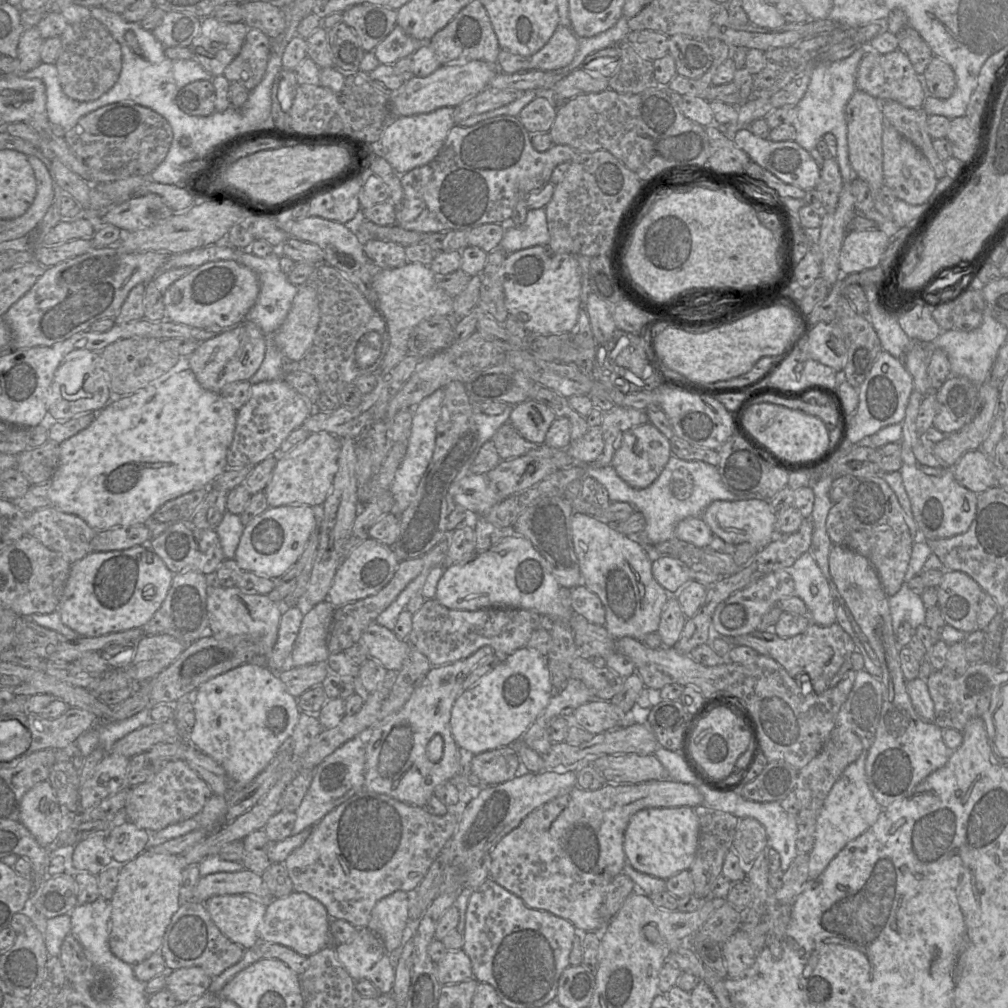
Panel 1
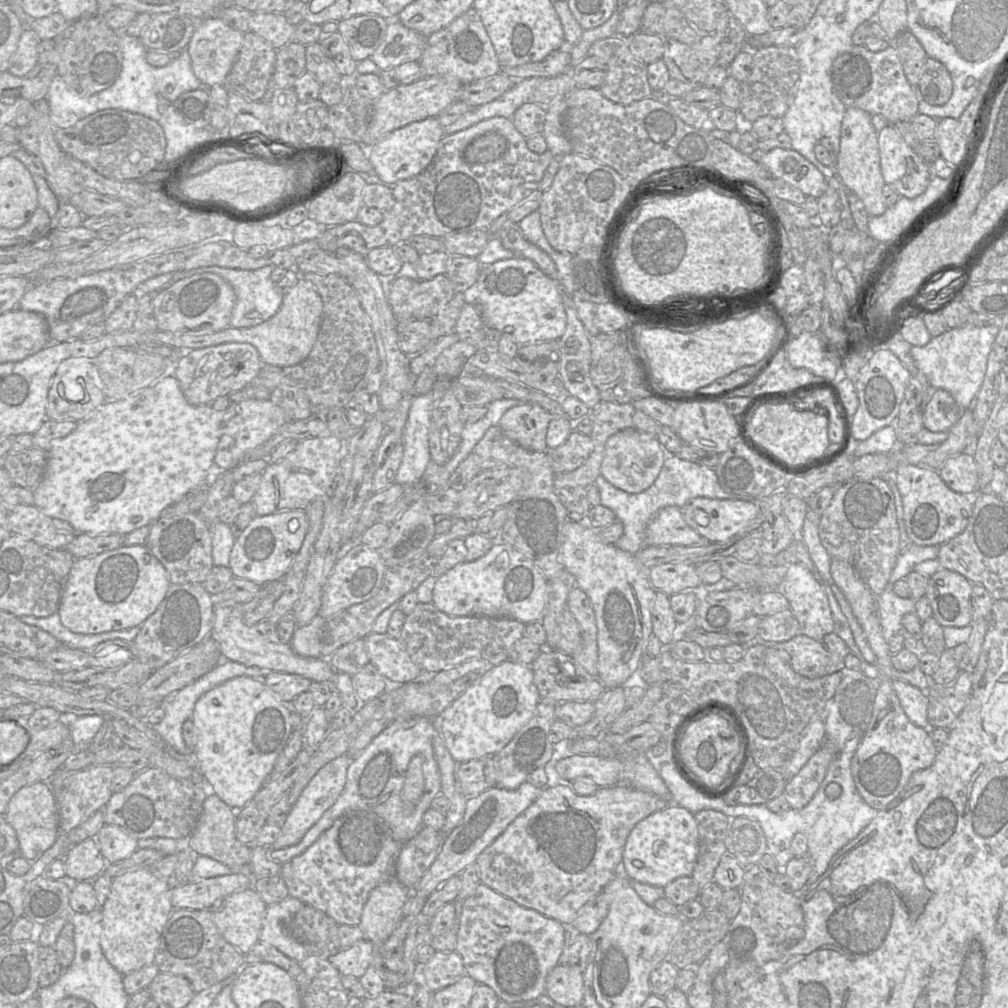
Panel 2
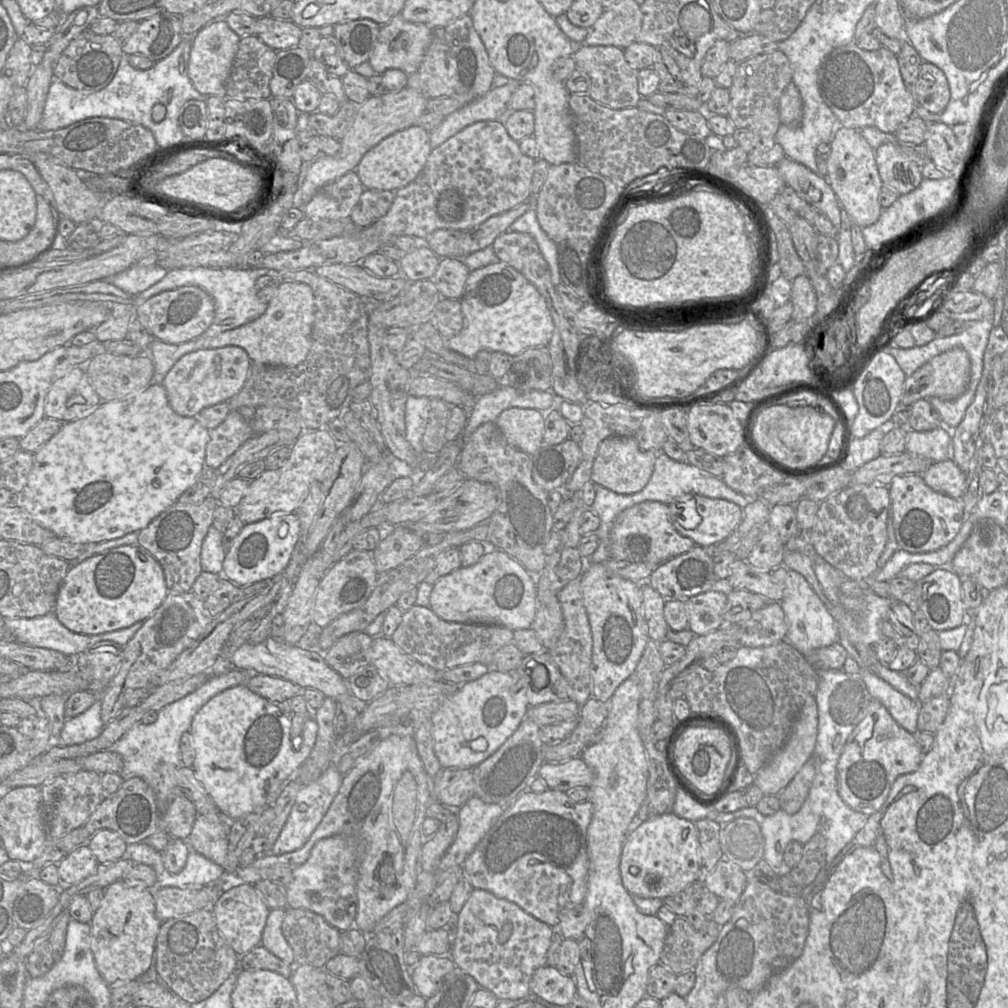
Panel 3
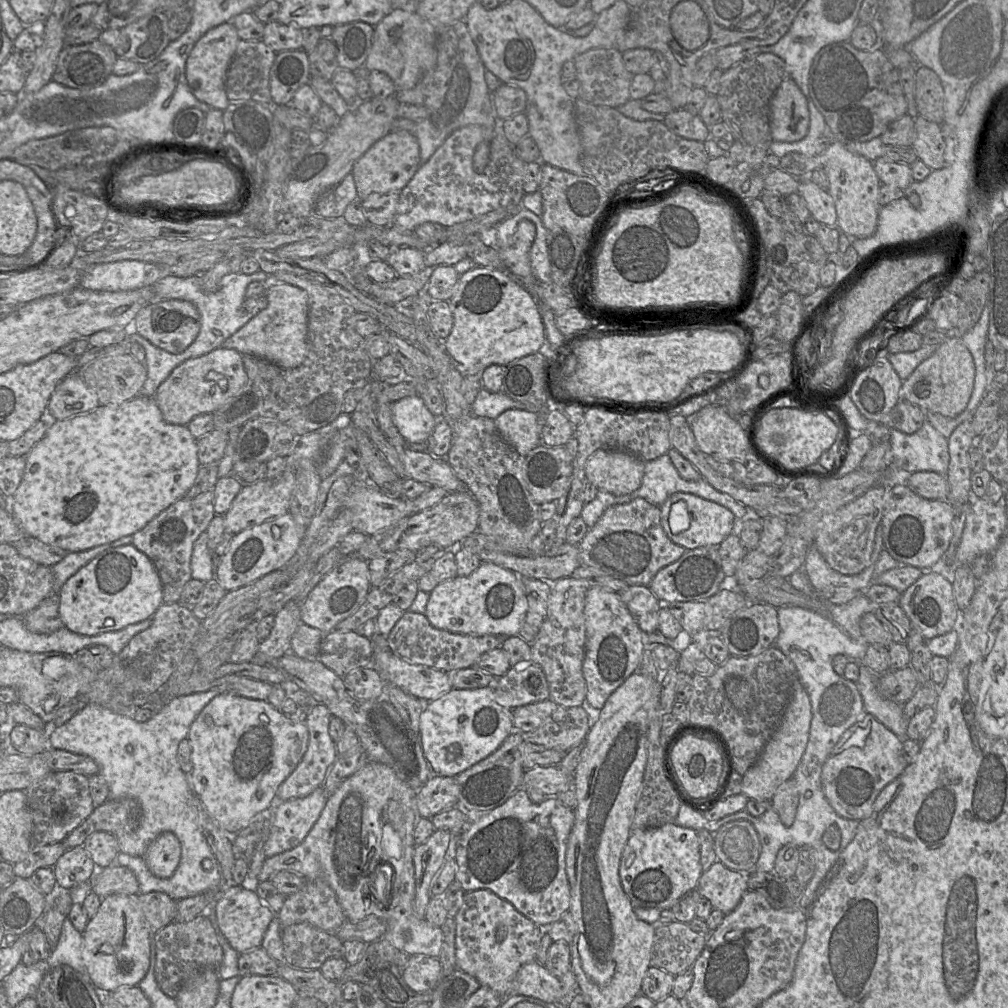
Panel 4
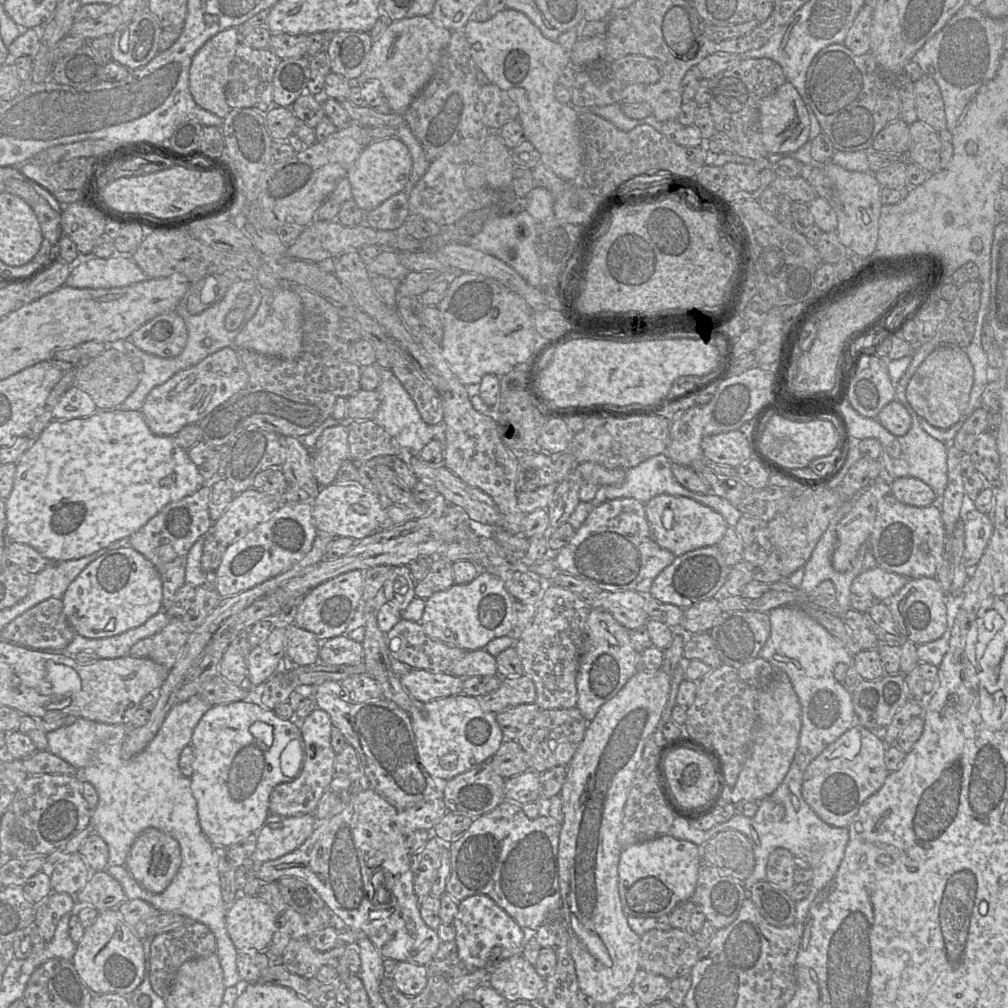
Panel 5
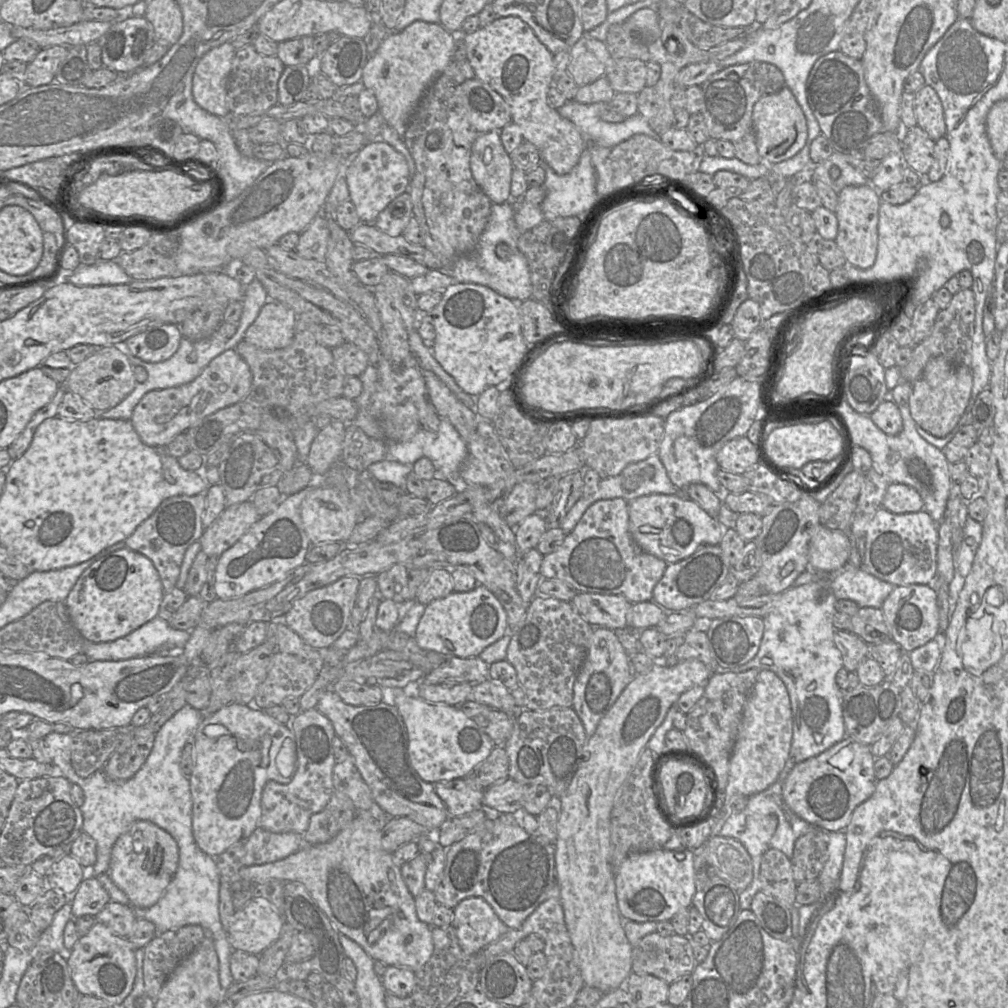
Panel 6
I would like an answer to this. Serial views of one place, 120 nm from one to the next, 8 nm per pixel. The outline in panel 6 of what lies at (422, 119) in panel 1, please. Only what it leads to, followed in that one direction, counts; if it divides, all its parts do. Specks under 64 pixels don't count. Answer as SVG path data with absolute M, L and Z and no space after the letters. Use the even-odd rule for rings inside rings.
M384 141L368 142L347 162L344 168L350 200L354 204L361 223L373 224L396 197L408 191L410 173L405 157Z

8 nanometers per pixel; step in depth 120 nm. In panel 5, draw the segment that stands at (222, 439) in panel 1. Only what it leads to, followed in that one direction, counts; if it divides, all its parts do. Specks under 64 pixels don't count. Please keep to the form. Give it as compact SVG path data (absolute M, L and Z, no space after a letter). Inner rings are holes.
M120 410L99 412L71 420L52 420L31 442L28 449L16 462L16 473L12 492L5 500L7 517L7 534L11 541L27 544L52 562L79 559L88 556L112 542L131 537L167 504L192 495L204 486L204 479L198 467L191 461L187 451L181 449L174 437L158 436L150 431L141 410Z

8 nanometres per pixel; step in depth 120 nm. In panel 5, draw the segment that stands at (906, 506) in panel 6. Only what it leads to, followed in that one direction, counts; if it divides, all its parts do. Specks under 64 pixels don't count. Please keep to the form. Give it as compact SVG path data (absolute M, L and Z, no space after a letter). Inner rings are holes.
M902 477L891 481L891 494L900 502L916 507L927 507L939 502L933 489L915 477Z

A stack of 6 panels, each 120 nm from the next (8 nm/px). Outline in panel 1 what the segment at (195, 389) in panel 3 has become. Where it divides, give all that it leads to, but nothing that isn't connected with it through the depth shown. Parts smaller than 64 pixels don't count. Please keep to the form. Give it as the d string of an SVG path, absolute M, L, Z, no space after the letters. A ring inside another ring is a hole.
M244 320L233 328L203 341L189 356L189 365L198 383L206 390L219 392L236 381L249 380L260 368L266 352L266 338L254 323Z

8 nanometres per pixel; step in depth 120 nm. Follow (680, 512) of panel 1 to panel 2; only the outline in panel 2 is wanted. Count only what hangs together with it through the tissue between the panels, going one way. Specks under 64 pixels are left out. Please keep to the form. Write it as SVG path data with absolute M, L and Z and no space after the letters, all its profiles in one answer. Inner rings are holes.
M667 455L654 483L640 493L631 494L618 489L601 475L596 478L594 484L600 492L600 505L612 510L616 515L616 521L620 521L623 525L623 534L614 545L632 554L637 553L644 547L646 528L651 519L664 507L675 506L682 508L696 497L739 501L754 500L751 496L725 491L718 482L715 470L703 464L681 459L677 455Z

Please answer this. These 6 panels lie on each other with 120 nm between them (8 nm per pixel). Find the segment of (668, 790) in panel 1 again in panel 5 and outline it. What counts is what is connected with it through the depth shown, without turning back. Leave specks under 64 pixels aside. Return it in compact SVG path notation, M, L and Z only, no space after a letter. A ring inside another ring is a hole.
M504 800L494 810L473 820L470 828L449 844L451 872L446 894L457 903L469 896L487 895L527 932L535 932L550 915L559 912L558 847L562 823L550 815L528 818L523 805Z

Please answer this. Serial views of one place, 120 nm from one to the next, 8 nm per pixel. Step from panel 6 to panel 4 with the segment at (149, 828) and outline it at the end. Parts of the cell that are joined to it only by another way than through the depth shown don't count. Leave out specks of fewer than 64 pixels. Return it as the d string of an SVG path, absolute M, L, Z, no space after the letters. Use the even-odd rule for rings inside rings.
M163 832L150 843L143 857L155 876L169 878L180 862L180 842L173 833Z

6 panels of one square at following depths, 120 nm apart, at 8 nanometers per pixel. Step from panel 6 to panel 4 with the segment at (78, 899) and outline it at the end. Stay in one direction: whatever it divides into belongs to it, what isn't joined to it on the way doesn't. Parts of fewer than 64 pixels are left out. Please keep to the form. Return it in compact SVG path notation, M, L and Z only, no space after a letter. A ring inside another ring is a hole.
M96 866L96 872L89 881L91 891L100 897L106 897L111 894L140 894L135 874L125 866Z

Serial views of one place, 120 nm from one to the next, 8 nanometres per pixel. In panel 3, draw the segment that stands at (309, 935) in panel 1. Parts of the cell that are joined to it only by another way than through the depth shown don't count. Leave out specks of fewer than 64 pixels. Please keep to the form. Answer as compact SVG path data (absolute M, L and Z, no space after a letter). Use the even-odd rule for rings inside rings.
M284 908L270 909L262 932L260 945L286 964L295 965L293 951L282 934L281 927L284 915Z

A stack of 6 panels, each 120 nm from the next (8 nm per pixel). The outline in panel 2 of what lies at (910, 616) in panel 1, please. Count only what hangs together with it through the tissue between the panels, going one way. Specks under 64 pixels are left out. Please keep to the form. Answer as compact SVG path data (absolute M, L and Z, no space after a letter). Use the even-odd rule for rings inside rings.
M888 585L886 589L877 597L878 611L882 634L888 642L890 637L899 633L903 627L901 619L904 614L915 612L915 601L897 596L893 591L893 585Z

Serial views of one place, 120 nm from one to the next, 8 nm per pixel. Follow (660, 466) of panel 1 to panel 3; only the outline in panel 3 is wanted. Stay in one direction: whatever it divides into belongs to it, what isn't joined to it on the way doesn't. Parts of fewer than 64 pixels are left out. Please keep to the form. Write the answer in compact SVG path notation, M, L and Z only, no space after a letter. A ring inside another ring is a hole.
M608 437L599 445L592 466L591 482L618 494L637 493L649 482L658 453L658 451L642 450L633 437Z

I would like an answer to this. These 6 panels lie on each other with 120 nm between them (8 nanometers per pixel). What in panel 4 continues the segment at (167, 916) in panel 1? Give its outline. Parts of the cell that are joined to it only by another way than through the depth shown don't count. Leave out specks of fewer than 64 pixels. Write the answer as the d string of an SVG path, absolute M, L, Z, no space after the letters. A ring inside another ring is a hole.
M111 894L102 897L97 913L89 919L83 935L82 959L94 987L113 992L121 987L133 987L145 977L150 964L150 931L141 909L138 895Z

